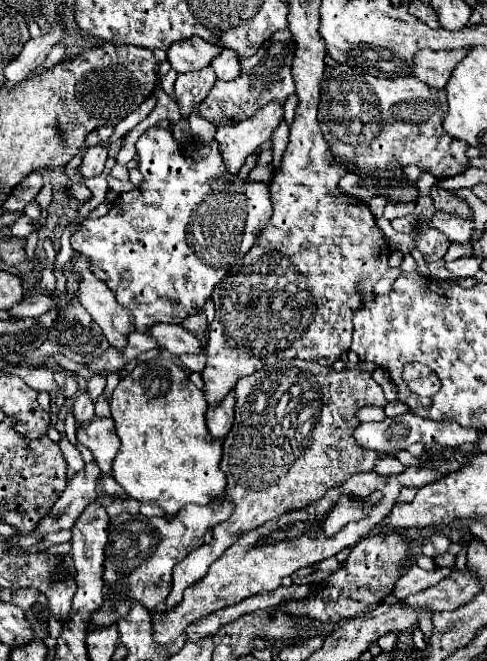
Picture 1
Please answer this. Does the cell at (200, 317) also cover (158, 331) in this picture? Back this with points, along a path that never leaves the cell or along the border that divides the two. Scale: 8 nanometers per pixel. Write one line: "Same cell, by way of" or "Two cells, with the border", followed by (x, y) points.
Two cells, with the border (182, 326), (185, 327), (188, 331), (190, 331), (190, 333), (195, 334), (197, 338), (201, 340), (201, 352)

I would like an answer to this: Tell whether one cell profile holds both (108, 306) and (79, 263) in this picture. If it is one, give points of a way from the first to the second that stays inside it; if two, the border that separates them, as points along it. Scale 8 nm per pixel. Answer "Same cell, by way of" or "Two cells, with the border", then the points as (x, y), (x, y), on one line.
Same cell, by way of (109, 305), (90, 288)

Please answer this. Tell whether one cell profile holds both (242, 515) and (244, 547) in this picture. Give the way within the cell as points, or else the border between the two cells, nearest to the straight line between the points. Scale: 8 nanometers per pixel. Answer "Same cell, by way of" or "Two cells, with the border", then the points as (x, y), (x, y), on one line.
Two cells, with the border (219, 559), (226, 549), (229, 549), (238, 541), (241, 534), (249, 533), (270, 521)

